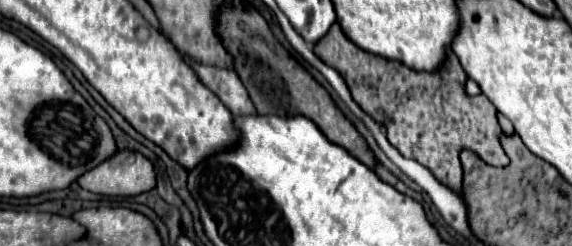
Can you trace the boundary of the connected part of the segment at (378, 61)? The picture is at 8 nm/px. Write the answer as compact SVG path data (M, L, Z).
M334 23L334 27L330 27L330 31L318 41L318 45L314 45L314 53L326 63L332 65L346 81L352 99L378 123L382 123L386 127L386 135L388 141L406 157L406 159L414 159L418 163L422 163L424 167L428 167L438 179L440 183L444 183L446 187L450 187L454 193L462 195L462 165L460 165L460 153L464 149L476 153L484 163L494 165L494 167L506 167L508 165L508 155L504 153L502 145L500 145L500 125L498 125L498 117L496 117L496 109L494 105L486 99L486 95L476 95L476 97L468 97L464 93L464 81L468 79L468 75L464 73L458 57L454 53L448 51L448 61L446 65L438 71L438 73L416 73L412 69L408 69L406 65L398 63L398 61L390 61L372 53L362 51L360 47L356 47L340 29L338 23Z

